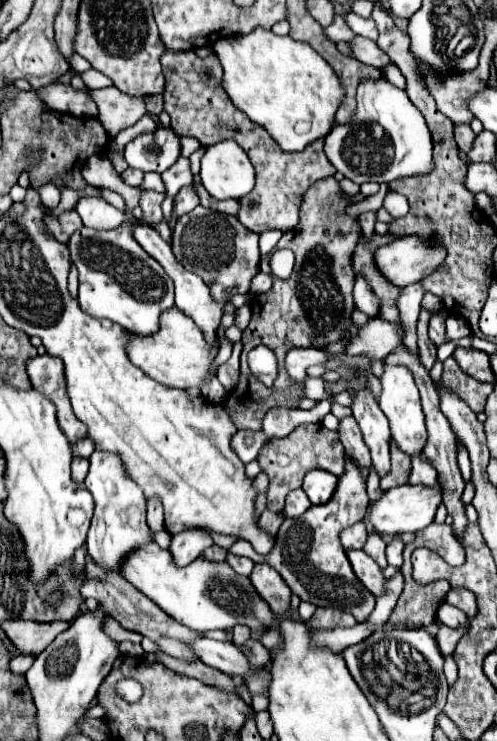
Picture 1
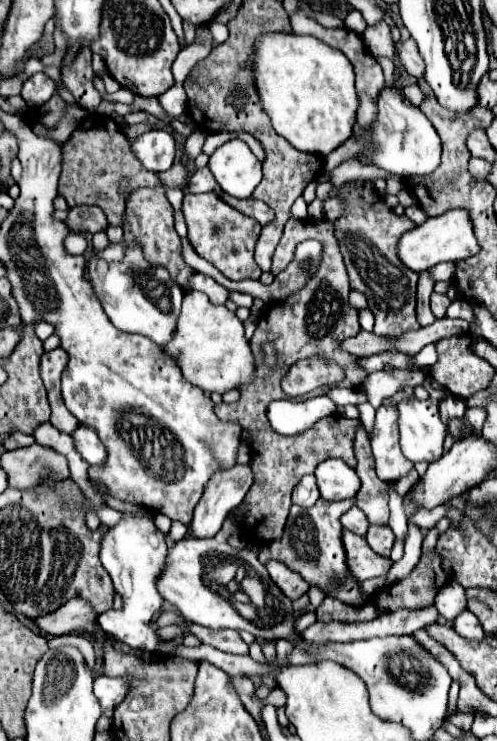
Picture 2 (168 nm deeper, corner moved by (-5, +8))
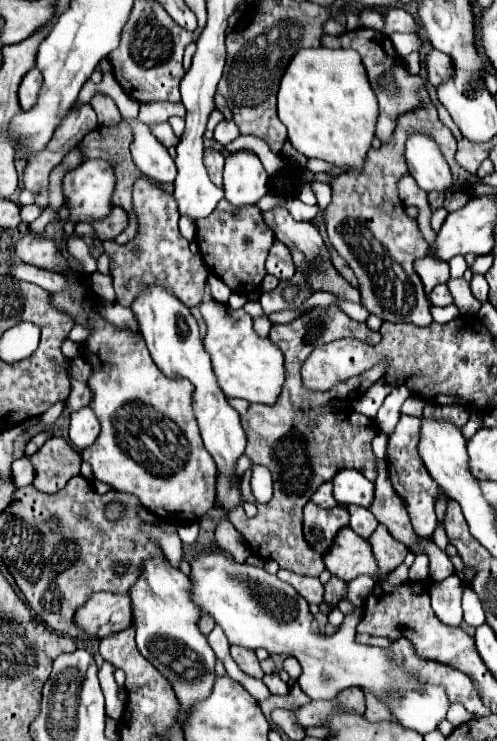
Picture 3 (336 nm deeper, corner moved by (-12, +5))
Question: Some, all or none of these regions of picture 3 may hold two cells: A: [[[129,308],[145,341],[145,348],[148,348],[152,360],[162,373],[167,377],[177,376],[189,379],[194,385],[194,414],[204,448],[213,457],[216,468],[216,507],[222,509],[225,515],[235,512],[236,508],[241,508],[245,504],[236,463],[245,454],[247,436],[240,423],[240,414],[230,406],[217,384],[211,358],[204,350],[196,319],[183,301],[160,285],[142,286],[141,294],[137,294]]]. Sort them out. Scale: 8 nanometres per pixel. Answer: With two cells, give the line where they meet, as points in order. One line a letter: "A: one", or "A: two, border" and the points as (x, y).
A: one

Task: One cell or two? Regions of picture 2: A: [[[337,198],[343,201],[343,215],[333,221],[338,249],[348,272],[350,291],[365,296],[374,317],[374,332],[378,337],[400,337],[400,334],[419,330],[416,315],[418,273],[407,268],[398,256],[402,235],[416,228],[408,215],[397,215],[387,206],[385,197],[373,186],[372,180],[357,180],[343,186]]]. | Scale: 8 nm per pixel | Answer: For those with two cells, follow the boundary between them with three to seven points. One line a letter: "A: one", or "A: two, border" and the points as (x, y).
A: one

